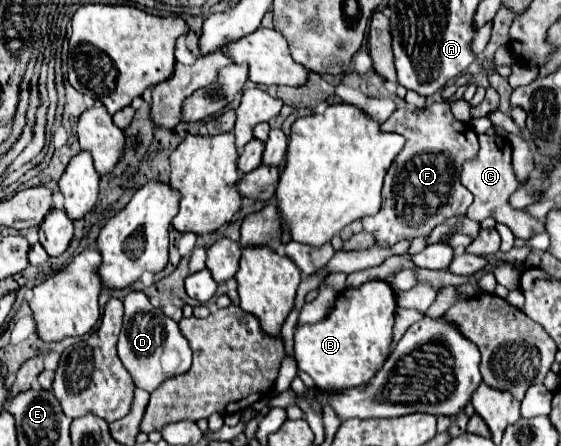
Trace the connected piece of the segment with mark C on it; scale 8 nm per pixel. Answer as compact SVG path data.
M480 134L480 152L478 152L476 160L464 164L464 172L460 174L460 180L464 182L464 186L474 194L474 202L470 204L466 216L476 222L482 222L484 218L492 216L492 218L496 218L496 222L506 224L514 232L514 236L528 240L530 236L544 232L544 224L540 220L536 220L534 216L530 216L526 210L510 208L508 198L518 188L518 180L514 176L510 160L512 160L512 146L504 136Z

